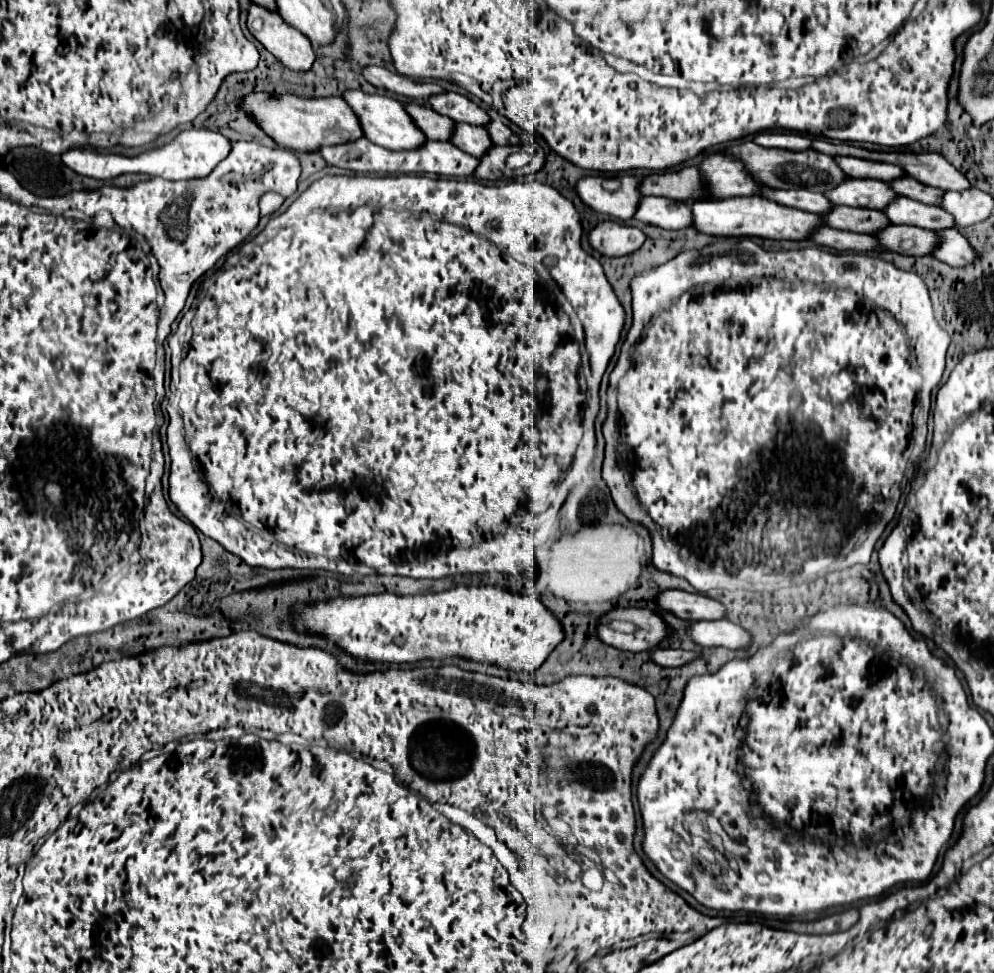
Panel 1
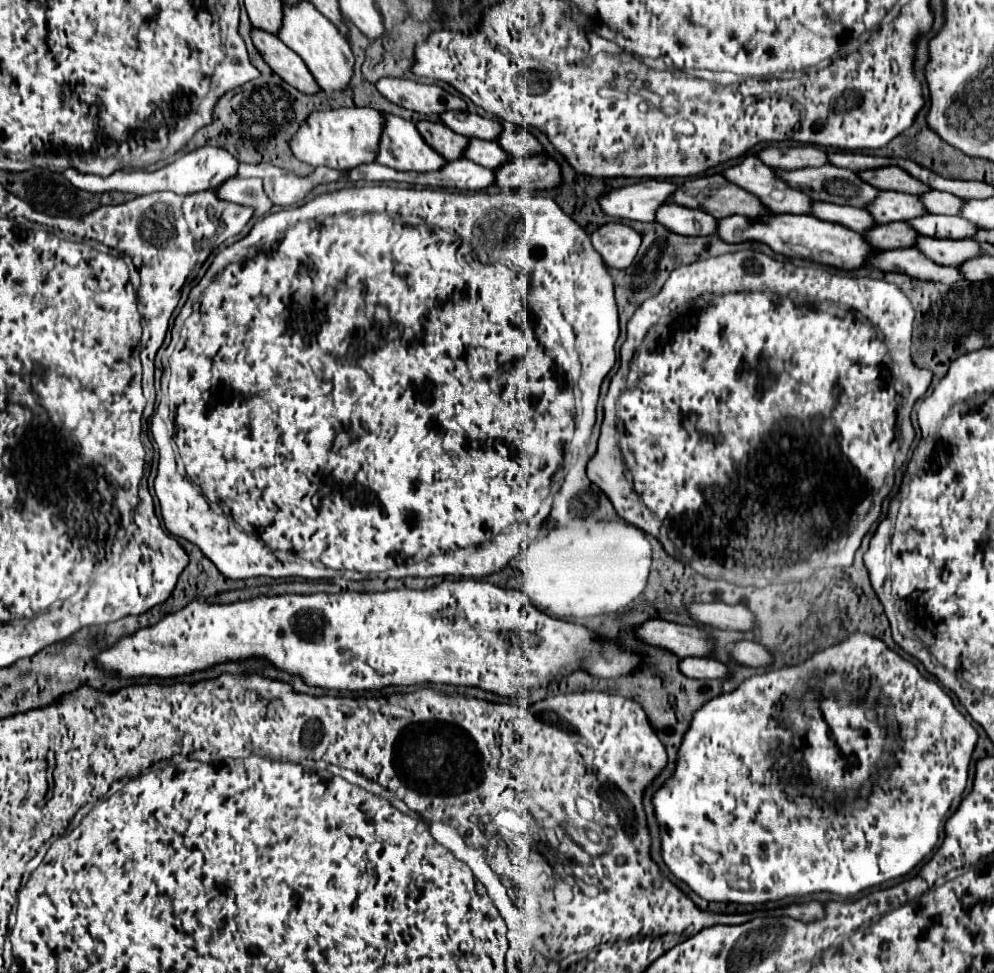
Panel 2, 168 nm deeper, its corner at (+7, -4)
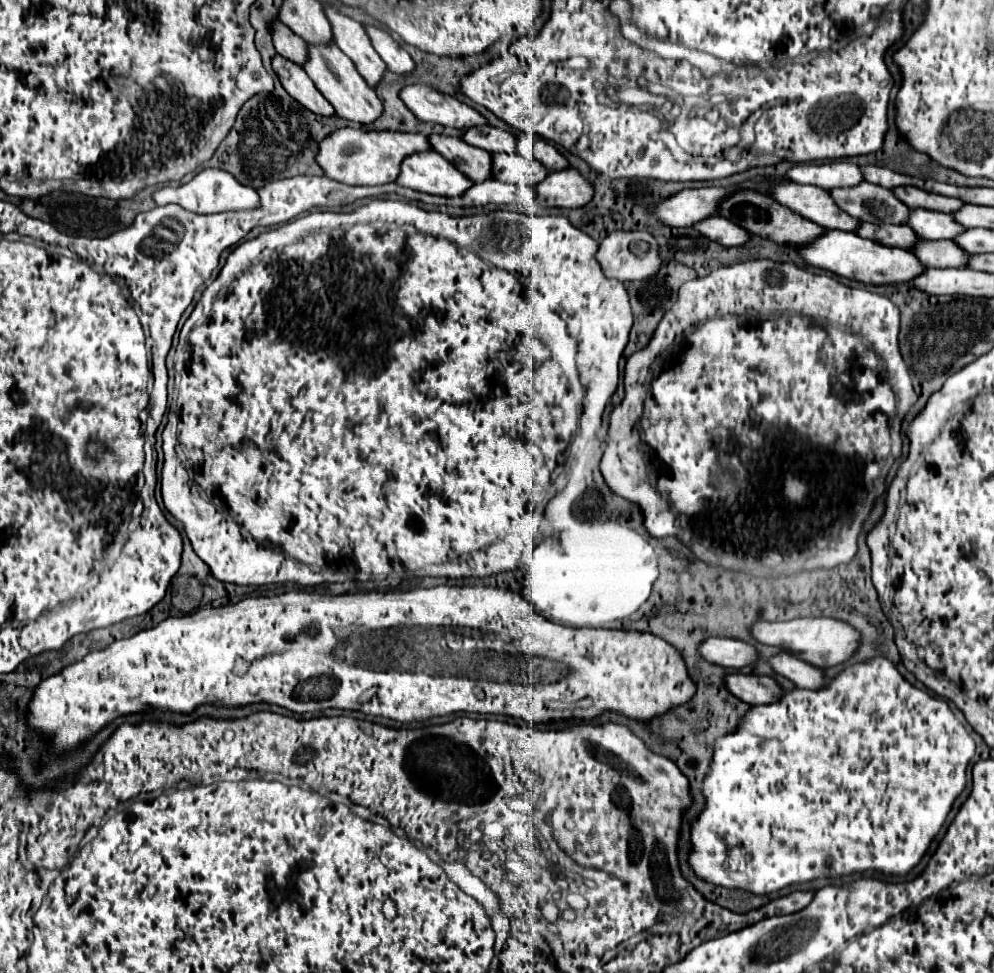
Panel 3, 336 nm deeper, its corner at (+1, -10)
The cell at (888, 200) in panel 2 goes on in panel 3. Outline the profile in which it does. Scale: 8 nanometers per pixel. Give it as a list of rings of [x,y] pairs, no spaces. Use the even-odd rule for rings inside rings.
[[[911,209],[905,225],[909,225],[921,239],[951,239],[955,231],[963,231],[951,215],[929,209]]]

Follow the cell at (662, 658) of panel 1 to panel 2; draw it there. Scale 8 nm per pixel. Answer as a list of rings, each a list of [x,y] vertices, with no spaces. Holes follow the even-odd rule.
[[[687,657],[681,659],[681,673],[693,679],[727,679],[729,669],[727,665],[719,663],[711,657]]]

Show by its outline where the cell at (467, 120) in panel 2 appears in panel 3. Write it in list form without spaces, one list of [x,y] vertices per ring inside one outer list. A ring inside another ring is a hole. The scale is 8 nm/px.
[[[491,125],[471,127],[463,131],[463,141],[475,147],[481,147],[489,153],[513,153],[515,151],[515,137],[509,131],[503,131]]]

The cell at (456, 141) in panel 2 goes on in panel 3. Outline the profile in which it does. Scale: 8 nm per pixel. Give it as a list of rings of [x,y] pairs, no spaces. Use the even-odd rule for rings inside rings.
[[[431,135],[431,147],[441,153],[449,163],[463,171],[471,181],[481,181],[491,177],[491,153],[465,143],[459,137]]]

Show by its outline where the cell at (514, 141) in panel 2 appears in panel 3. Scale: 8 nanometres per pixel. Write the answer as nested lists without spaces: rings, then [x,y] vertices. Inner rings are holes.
[[[535,139],[533,155],[547,171],[559,171],[563,167],[569,167],[567,159],[551,143],[547,143],[545,139]]]

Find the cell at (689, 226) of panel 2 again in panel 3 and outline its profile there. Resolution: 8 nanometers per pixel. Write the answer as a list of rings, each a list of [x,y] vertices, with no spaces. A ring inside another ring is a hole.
[[[705,217],[701,221],[697,221],[693,225],[693,229],[697,229],[703,237],[719,243],[719,245],[725,245],[725,247],[737,247],[737,245],[743,245],[749,241],[749,233],[735,227],[735,223],[731,223],[729,219],[723,219],[723,217]]]

